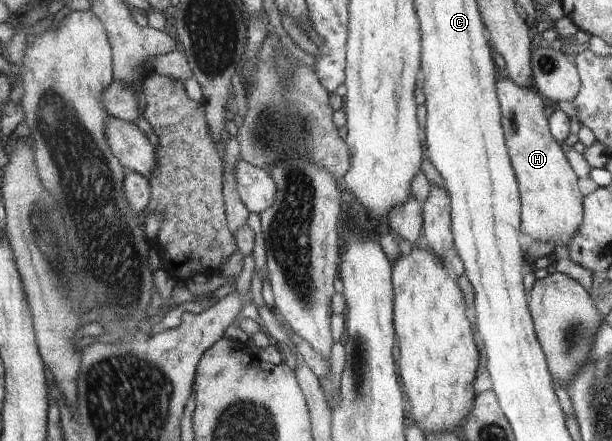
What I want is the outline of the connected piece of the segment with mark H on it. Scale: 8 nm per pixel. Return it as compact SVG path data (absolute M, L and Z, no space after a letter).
M501 76L496 82L496 93L502 114L502 127L509 158L517 179L522 209L520 212L520 227L523 234L531 236L534 241L552 243L558 246L569 246L570 240L575 236L576 230L583 222L584 208L582 205L584 196L577 185L577 175L573 171L562 145L551 134L545 108L540 94L533 86L521 88L511 79Z

